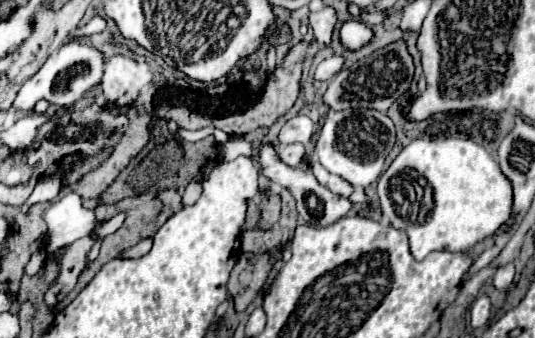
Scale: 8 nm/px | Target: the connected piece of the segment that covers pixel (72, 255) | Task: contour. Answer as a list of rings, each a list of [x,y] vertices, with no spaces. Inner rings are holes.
[[[82,237],[78,241],[74,241],[74,245],[70,245],[66,249],[66,255],[62,257],[62,271],[60,277],[56,279],[56,283],[48,289],[46,293],[46,303],[50,307],[58,305],[58,301],[62,301],[76,285],[80,273],[86,269],[88,265],[88,251],[94,245],[94,237]]]

